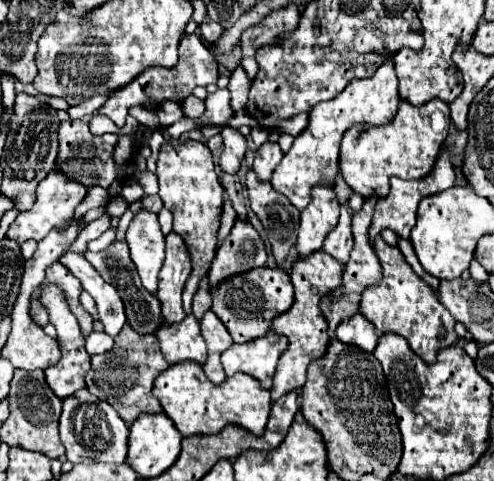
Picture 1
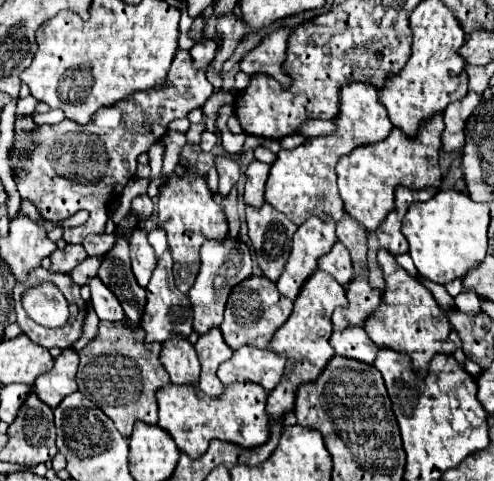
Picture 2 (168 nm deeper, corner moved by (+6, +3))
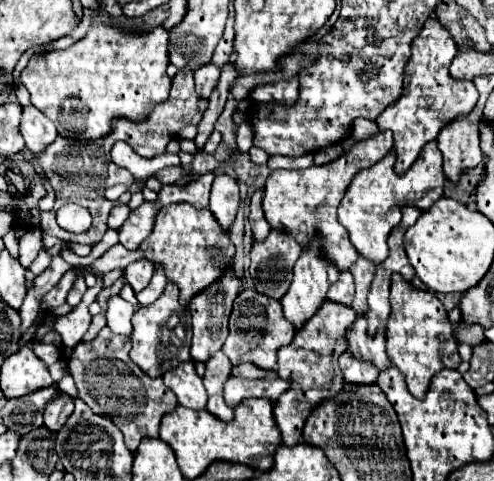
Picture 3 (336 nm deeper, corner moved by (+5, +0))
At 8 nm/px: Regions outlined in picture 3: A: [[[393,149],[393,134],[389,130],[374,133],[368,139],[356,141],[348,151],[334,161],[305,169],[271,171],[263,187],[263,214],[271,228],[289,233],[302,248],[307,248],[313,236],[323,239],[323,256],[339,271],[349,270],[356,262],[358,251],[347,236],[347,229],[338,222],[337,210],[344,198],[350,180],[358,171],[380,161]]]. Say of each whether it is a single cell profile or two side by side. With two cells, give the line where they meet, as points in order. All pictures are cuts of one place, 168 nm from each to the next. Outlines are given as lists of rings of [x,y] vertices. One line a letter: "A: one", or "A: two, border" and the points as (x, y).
A: one

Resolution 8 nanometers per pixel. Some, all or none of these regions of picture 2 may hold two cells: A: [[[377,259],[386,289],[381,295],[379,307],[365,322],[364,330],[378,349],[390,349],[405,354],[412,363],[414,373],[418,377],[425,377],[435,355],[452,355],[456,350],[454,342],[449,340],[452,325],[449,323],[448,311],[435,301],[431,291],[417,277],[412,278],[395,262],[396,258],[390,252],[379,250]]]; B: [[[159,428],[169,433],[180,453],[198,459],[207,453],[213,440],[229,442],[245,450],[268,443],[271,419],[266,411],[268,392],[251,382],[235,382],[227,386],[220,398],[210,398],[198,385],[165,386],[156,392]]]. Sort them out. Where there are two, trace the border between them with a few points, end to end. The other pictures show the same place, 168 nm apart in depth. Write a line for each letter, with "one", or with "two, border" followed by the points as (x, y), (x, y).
A: one
B: one

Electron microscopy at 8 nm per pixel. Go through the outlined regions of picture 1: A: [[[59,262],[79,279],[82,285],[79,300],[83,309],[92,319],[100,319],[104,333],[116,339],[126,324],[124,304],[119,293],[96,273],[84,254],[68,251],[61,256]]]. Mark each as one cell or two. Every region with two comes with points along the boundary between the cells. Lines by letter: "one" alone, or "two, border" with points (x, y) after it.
A: two, border (82, 290), (93, 300), (98, 318)

